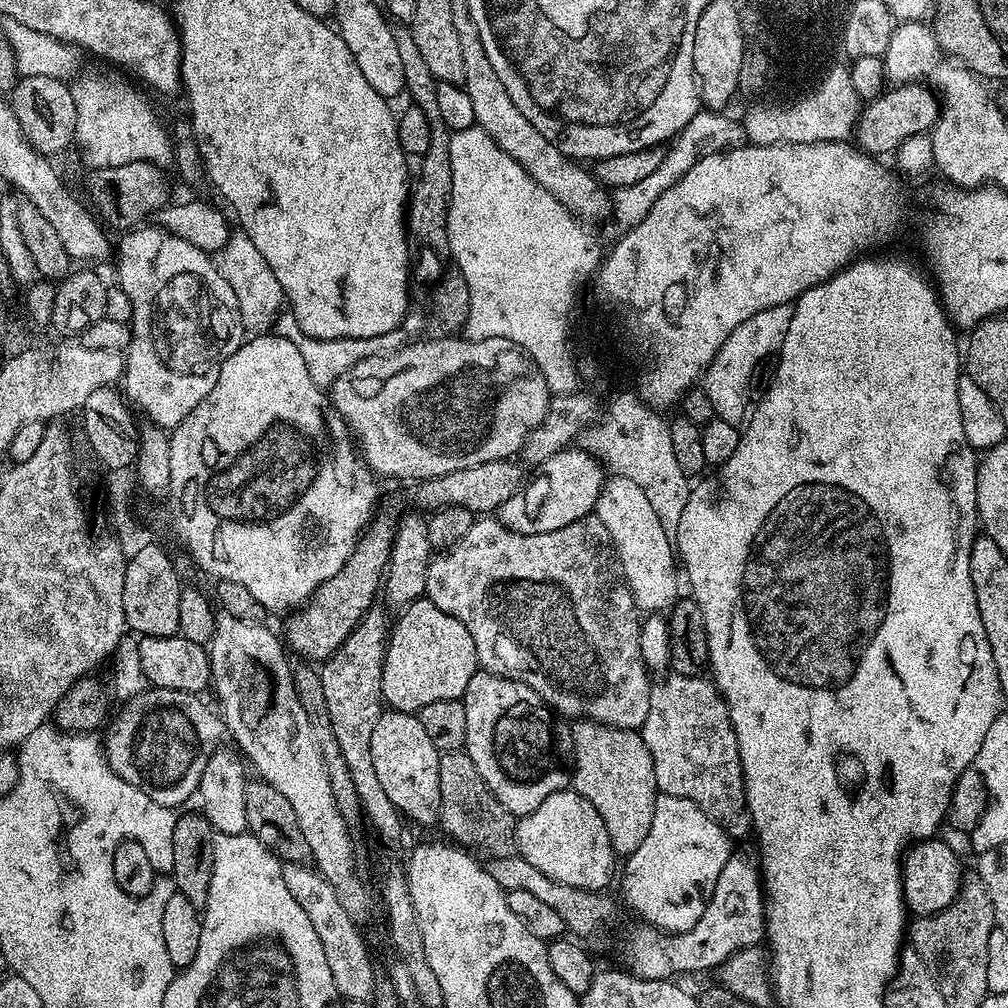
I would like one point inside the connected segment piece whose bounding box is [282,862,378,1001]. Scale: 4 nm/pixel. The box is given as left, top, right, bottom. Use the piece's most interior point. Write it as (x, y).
(350, 962)

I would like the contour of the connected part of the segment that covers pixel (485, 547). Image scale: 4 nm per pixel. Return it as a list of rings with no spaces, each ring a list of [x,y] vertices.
[[[595,514],[585,516],[578,522],[570,522],[570,526],[562,526],[562,530],[550,530],[550,534],[518,534],[500,523],[499,519],[473,519],[470,530],[462,534],[462,538],[453,548],[441,551],[429,560],[424,591],[427,599],[432,600],[434,606],[438,606],[438,610],[458,618],[458,622],[462,622],[466,630],[470,630],[470,638],[474,638],[476,658],[483,671],[493,672],[530,686],[530,690],[537,692],[553,713],[561,717],[593,720],[615,728],[643,729],[646,714],[650,714],[653,681],[648,680],[650,669],[644,664],[642,648],[639,645],[642,616],[618,567],[610,534],[606,534],[606,526],[602,526]]]

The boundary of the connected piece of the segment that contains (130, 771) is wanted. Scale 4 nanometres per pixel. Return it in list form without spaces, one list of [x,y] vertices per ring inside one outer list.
[[[153,688],[139,692],[136,696],[125,699],[108,737],[103,737],[104,758],[112,767],[112,772],[119,778],[130,782],[154,802],[164,807],[175,809],[181,806],[195,790],[199,789],[202,770],[206,762],[226,740],[224,721],[208,713],[206,705],[199,695],[173,688]]]

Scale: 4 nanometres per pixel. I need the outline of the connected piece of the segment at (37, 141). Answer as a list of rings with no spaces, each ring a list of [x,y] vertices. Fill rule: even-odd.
[[[20,76],[10,93],[14,118],[18,118],[22,134],[46,158],[73,147],[76,139],[76,107],[74,94],[65,81],[45,76]]]

